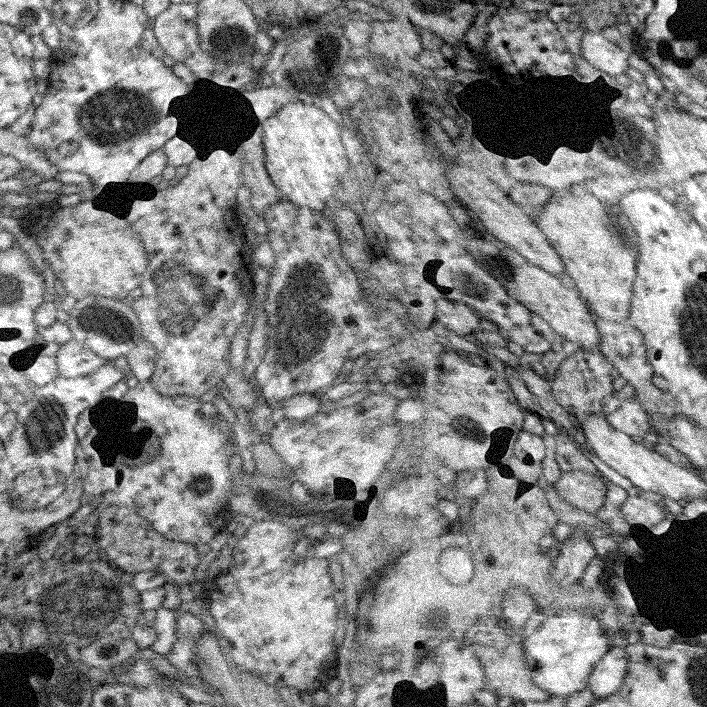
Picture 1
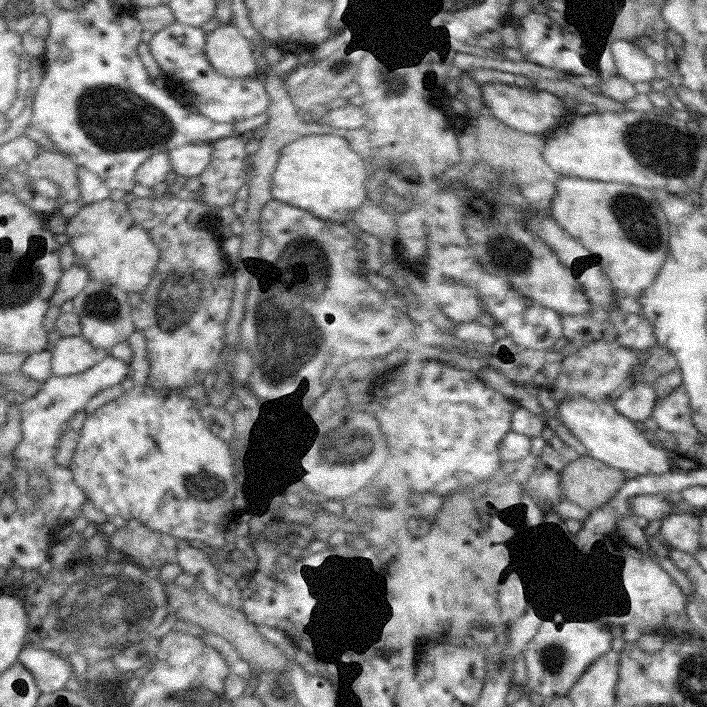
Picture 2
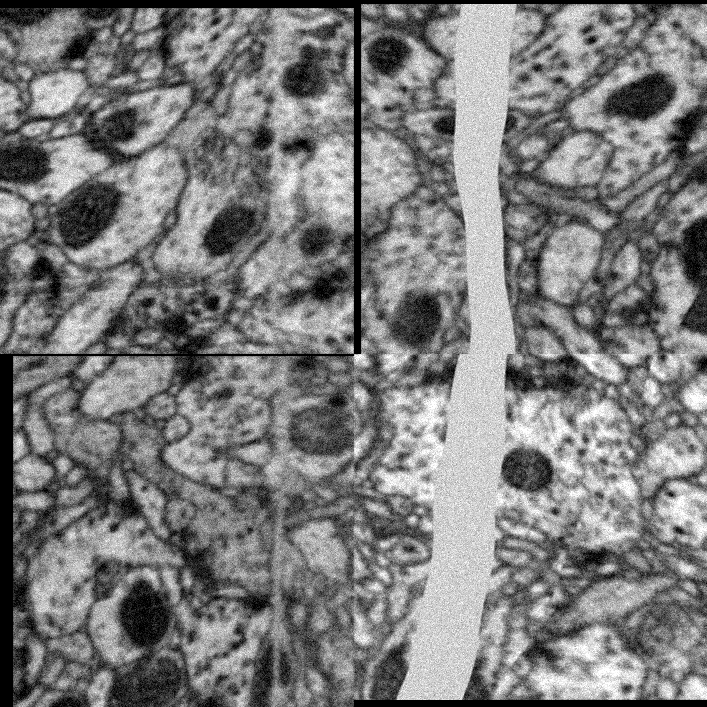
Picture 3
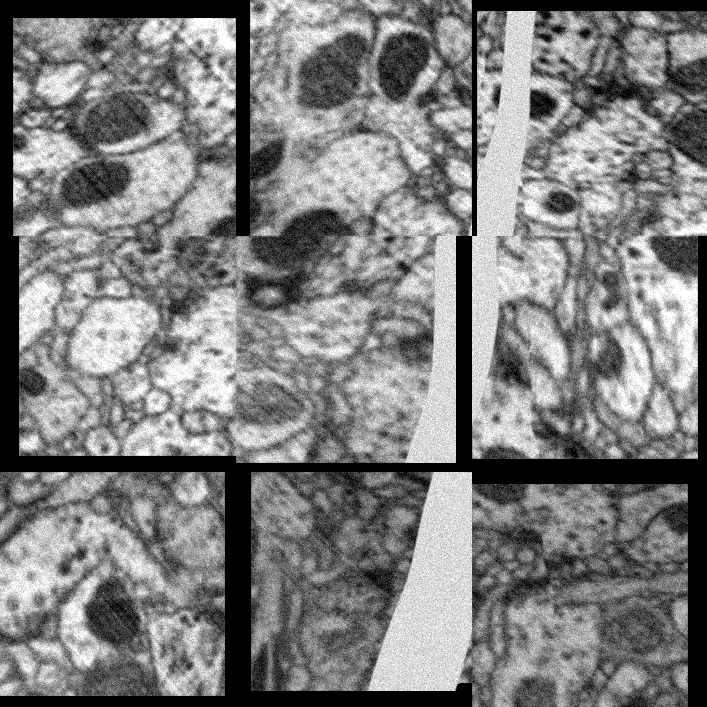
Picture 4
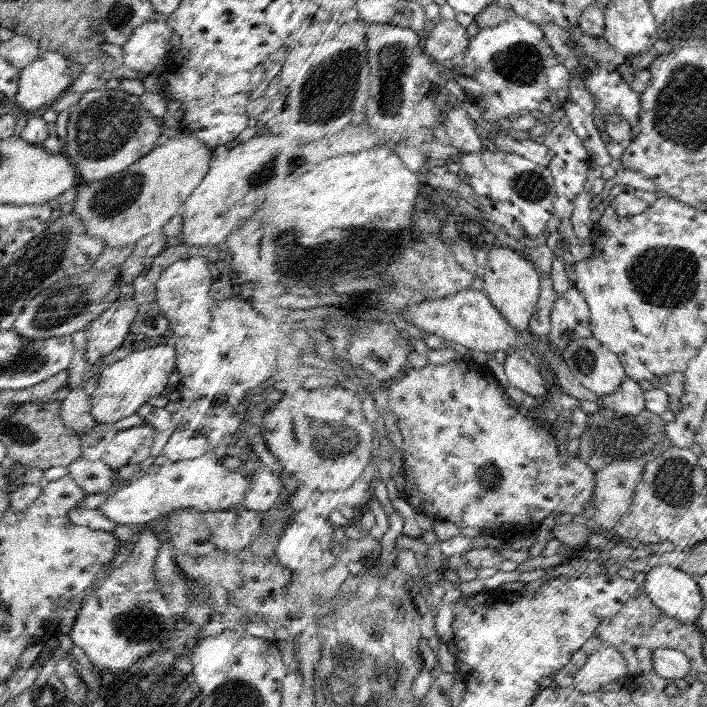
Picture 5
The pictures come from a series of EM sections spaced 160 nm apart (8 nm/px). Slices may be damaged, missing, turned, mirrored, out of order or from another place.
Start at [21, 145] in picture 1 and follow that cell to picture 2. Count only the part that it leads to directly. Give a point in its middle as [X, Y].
[59, 168]

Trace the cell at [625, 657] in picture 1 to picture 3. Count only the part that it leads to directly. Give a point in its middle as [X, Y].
[96, 694]

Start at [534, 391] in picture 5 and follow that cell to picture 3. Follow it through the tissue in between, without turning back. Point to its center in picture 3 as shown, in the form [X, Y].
[544, 348]

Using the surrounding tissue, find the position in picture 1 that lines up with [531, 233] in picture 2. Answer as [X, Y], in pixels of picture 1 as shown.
[508, 241]

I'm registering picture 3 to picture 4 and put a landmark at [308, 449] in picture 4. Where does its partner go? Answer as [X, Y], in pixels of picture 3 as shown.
[353, 478]

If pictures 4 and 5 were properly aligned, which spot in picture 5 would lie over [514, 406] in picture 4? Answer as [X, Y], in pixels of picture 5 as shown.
[506, 423]

